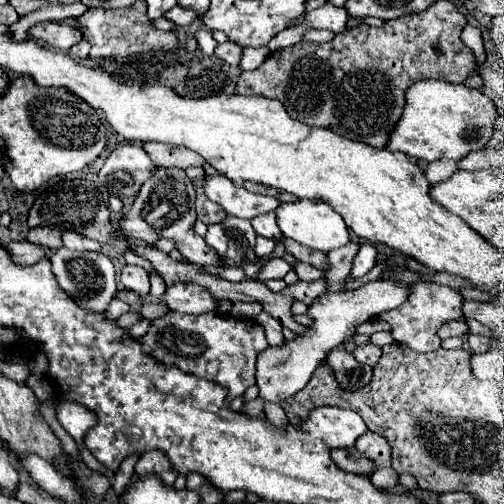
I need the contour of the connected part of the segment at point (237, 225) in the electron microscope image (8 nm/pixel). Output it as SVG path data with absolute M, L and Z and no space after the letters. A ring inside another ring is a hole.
M228 215L224 221L208 225L206 243L224 257L224 265L242 265L248 261L254 261L254 243L256 233L246 219L236 219Z

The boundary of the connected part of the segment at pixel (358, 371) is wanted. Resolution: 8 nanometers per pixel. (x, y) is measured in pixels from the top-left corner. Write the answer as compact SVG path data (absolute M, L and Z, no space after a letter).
M334 349L326 359L340 389L358 391L372 381L372 367L360 365L346 349Z

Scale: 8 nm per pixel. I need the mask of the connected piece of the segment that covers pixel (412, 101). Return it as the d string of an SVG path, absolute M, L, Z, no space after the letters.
M440 79L418 81L408 87L406 105L400 121L388 137L388 151L402 151L408 157L422 161L438 159L462 159L470 151L482 149L494 131L494 121L498 117L496 105L482 91L470 89L468 85L454 85Z

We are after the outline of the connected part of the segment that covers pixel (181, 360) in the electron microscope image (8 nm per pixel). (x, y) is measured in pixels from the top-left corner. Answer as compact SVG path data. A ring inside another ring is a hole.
M168 313L162 319L154 319L146 337L140 339L144 351L166 365L174 365L184 373L216 381L228 387L228 401L240 397L250 385L254 385L256 355L268 347L264 329L256 321L236 319L232 315L182 315Z

